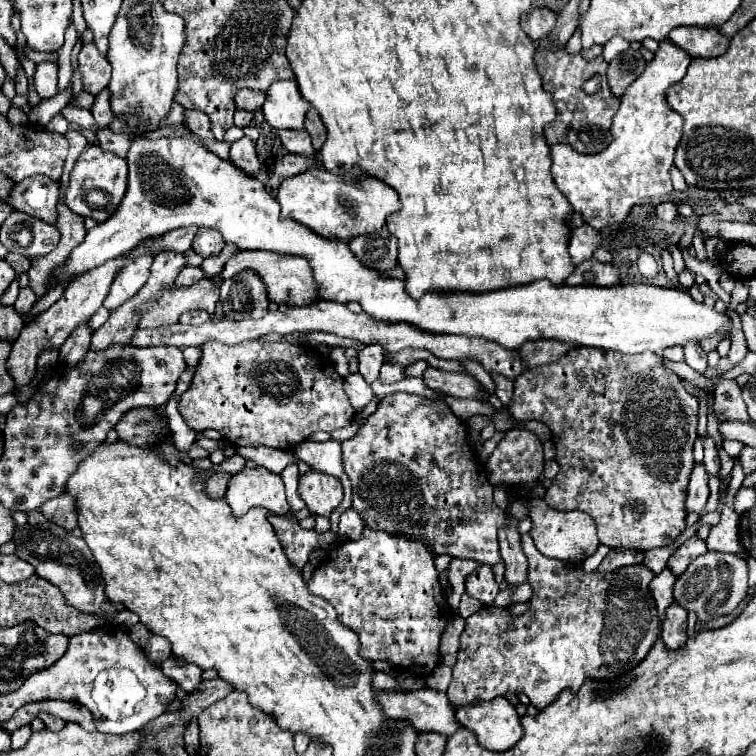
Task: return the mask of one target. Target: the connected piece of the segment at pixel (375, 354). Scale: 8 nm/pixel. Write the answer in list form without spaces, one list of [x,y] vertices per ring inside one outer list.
[[[366,345],[358,353],[358,363],[360,363],[360,375],[366,379],[366,383],[374,383],[384,363],[384,349],[380,345]]]

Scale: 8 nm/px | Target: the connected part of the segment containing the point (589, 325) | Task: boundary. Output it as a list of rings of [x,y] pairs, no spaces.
[[[142,135],[132,139],[126,163],[130,167],[128,175],[128,191],[122,199],[122,205],[114,211],[114,215],[108,217],[108,221],[98,223],[94,229],[86,233],[86,239],[70,253],[66,263],[54,271],[54,277],[50,285],[56,283],[70,283],[72,279],[88,273],[94,267],[104,265],[110,259],[116,259],[120,255],[126,255],[138,241],[146,237],[158,237],[162,233],[168,233],[178,227],[210,227],[218,229],[224,237],[224,241],[236,243],[240,249],[264,249],[264,251],[276,251],[276,253],[290,253],[306,257],[312,265],[316,283],[320,285],[320,297],[338,301],[338,303],[350,303],[358,301],[366,313],[372,317],[384,319],[384,321],[406,321],[412,323],[424,331],[430,333],[452,333],[452,335],[466,335],[466,337],[484,337],[500,343],[506,349],[518,349],[526,341],[536,339],[556,339],[564,343],[576,343],[584,347],[598,347],[598,349],[612,349],[620,353],[642,353],[652,351],[656,355],[662,355],[666,347],[680,345],[694,341],[700,343],[704,339],[710,339],[714,335],[720,335],[722,339],[732,339],[732,327],[726,313],[716,311],[714,307],[706,307],[704,303],[696,303],[686,291],[682,289],[666,289],[666,287],[654,287],[654,285],[616,285],[616,287],[570,287],[570,285],[552,285],[550,281],[534,281],[520,287],[490,291],[490,293],[426,293],[418,301],[414,301],[404,291],[404,281],[398,279],[384,279],[376,271],[366,269],[362,263],[356,261],[352,251],[344,241],[334,241],[316,235],[308,227],[284,219],[280,215],[280,205],[272,197],[266,187],[254,179],[246,177],[240,169],[236,169],[230,161],[220,159],[218,155],[210,153],[200,141],[194,137],[180,137],[180,139],[144,139]]]

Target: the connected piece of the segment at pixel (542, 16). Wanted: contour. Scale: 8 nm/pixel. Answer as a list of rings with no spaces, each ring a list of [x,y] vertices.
[[[534,9],[530,15],[522,17],[522,29],[524,33],[534,41],[542,41],[542,37],[546,37],[546,33],[550,33],[550,29],[554,29],[554,21],[556,21],[556,13],[550,9]]]

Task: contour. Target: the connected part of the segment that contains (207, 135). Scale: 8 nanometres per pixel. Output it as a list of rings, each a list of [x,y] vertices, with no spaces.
[[[184,111],[184,123],[194,135],[204,137],[204,139],[214,139],[214,135],[210,131],[210,119],[206,117],[206,113],[202,113],[202,111]]]

